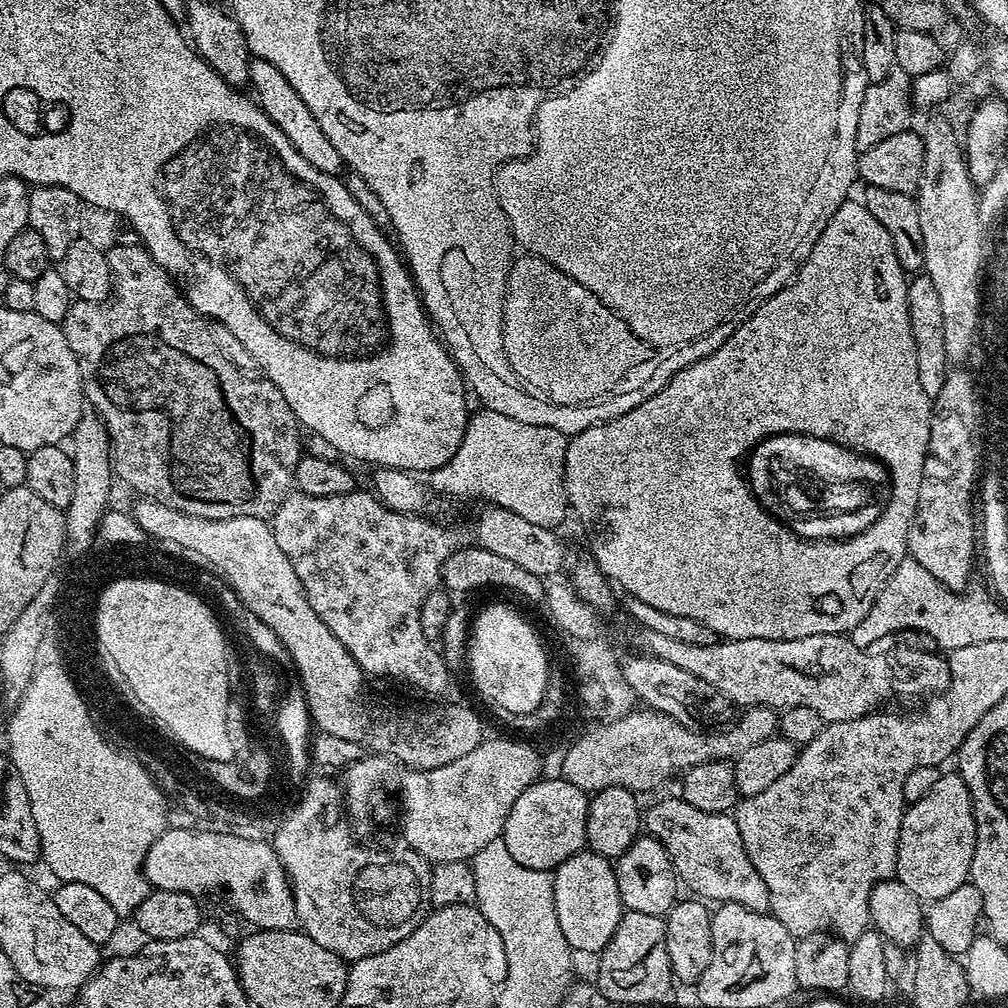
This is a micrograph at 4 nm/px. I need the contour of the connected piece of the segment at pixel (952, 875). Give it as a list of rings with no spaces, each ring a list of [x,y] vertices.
[[[942,774],[938,783],[918,802],[907,805],[904,821],[898,838],[898,862],[895,879],[900,881],[906,890],[910,890],[921,902],[931,902],[946,898],[958,886],[969,883],[972,871],[972,859],[976,849],[976,819],[972,813],[972,795],[966,782],[958,774]]]

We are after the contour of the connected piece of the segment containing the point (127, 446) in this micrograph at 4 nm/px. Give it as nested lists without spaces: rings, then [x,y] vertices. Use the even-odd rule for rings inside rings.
[[[106,402],[112,404],[110,408],[114,410],[114,420],[110,416],[103,417],[103,424],[107,428],[110,437],[111,459],[114,461],[114,472],[120,476],[133,488],[145,497],[155,500],[157,496],[168,496],[168,500],[176,500],[176,492],[172,492],[166,470],[156,458],[144,456],[142,450],[154,450],[154,442],[166,442],[166,418],[160,412],[142,412],[158,406],[148,406],[148,408],[136,408],[136,428],[134,432],[128,432],[128,404],[116,404],[116,402]]]

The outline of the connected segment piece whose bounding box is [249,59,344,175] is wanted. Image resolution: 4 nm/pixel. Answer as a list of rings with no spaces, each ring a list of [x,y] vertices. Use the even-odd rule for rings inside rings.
[[[253,59],[249,83],[251,87],[255,88],[257,103],[263,111],[283,130],[295,149],[312,166],[332,175],[339,175],[343,171],[344,163],[338,150],[334,149],[330,138],[322,132],[322,128],[317,124],[317,119],[314,118],[314,114],[311,114],[306,102],[303,102],[301,95],[294,90],[290,82],[287,82],[286,76],[276,66],[265,60]]]

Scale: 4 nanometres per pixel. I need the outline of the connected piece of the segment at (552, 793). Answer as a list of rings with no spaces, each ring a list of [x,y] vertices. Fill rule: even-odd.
[[[541,778],[522,790],[506,818],[502,833],[510,854],[514,854],[522,866],[530,866],[530,870],[551,873],[585,847],[589,799],[589,793],[563,778]]]

